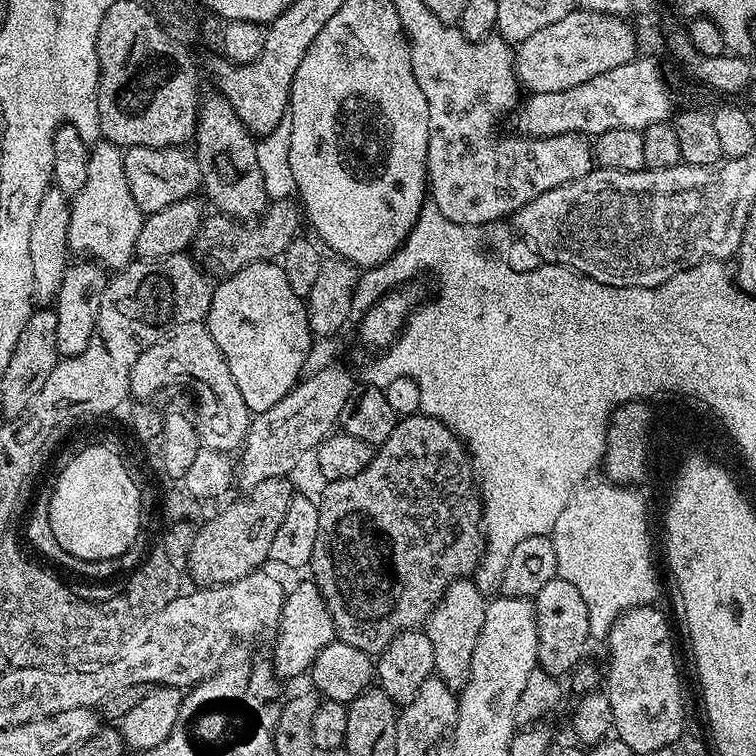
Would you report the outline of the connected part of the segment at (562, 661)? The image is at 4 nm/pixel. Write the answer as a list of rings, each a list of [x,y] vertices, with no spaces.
[[[557,578],[546,582],[546,586],[538,590],[534,603],[538,630],[536,663],[542,671],[550,673],[551,676],[564,678],[568,671],[571,673],[581,663],[579,660],[584,656],[584,647],[592,636],[586,602],[582,602],[582,594],[578,594],[575,586],[570,586],[570,582]]]

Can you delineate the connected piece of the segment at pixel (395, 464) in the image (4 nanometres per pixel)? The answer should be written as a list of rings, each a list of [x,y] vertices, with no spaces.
[[[423,414],[405,416],[397,419],[394,430],[390,430],[390,438],[386,438],[386,442],[375,449],[370,466],[366,466],[362,474],[354,474],[354,478],[333,480],[323,486],[324,493],[318,496],[318,538],[314,538],[310,578],[318,586],[318,590],[322,590],[322,598],[326,598],[326,610],[330,610],[336,639],[375,658],[386,650],[386,646],[390,646],[390,642],[399,632],[419,629],[427,621],[428,615],[436,609],[437,602],[444,597],[444,591],[455,580],[471,577],[484,558],[486,541],[482,527],[482,501],[472,457],[464,441],[455,436],[438,418]]]

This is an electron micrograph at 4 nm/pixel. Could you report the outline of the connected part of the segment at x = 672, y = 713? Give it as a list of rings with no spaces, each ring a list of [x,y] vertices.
[[[656,606],[628,608],[612,623],[608,643],[608,701],[615,735],[630,750],[643,754],[662,747],[673,747],[684,732],[684,692],[680,689],[680,668],[676,665],[676,648],[672,645],[672,628]]]

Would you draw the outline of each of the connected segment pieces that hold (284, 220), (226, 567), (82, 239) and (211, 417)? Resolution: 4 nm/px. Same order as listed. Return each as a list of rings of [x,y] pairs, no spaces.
[[[291,199],[269,203],[263,216],[255,222],[241,222],[223,214],[205,215],[201,219],[200,229],[196,231],[195,259],[209,273],[218,272],[218,276],[222,278],[230,276],[246,266],[257,264],[260,260],[279,261],[291,246],[292,241],[301,235],[302,212],[295,203],[293,203],[294,205],[292,203]]]
[[[282,476],[266,478],[266,482],[247,489],[241,500],[226,505],[217,516],[209,515],[197,527],[186,569],[187,575],[192,575],[193,585],[212,588],[215,584],[229,584],[269,563],[274,534],[278,534],[278,526],[282,526],[294,495],[290,481]]]
[[[97,142],[91,145],[86,166],[86,186],[70,200],[68,251],[73,257],[87,258],[105,270],[127,268],[136,256],[138,230],[145,213],[138,210],[124,169],[124,152],[116,145]]]
[[[207,323],[187,324],[177,328],[165,340],[150,346],[150,350],[143,352],[138,362],[134,362],[134,370],[130,370],[128,390],[133,397],[148,400],[155,392],[171,384],[189,388],[205,412],[205,416],[195,425],[203,447],[232,454],[243,445],[248,435],[250,413],[246,402],[242,402],[242,394],[234,382],[234,374],[230,374],[230,366],[226,366],[222,350],[218,350],[218,342],[210,338]]]

